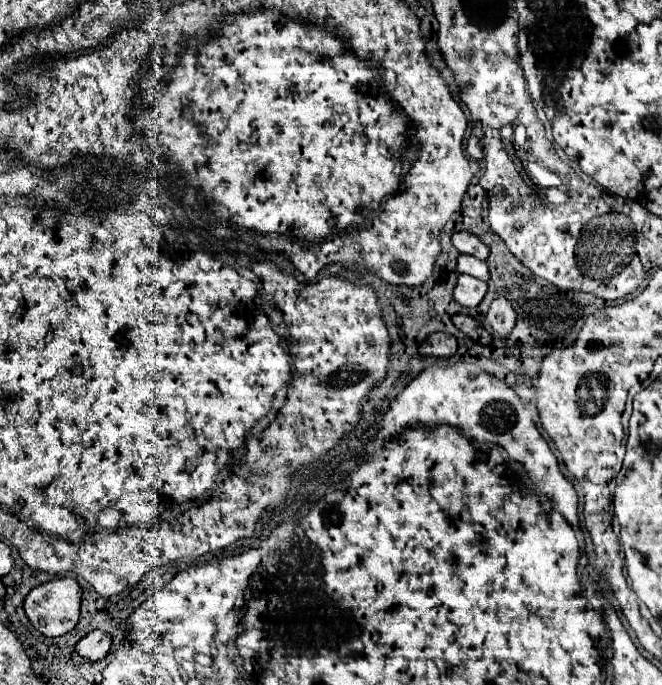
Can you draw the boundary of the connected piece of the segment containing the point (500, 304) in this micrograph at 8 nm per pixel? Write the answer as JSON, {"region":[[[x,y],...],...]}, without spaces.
{"region":[[[497,298],[497,300],[493,300],[493,304],[485,316],[485,326],[489,328],[491,334],[507,338],[515,326],[515,318],[517,318],[517,314],[515,314],[513,306],[509,304],[509,300]]]}

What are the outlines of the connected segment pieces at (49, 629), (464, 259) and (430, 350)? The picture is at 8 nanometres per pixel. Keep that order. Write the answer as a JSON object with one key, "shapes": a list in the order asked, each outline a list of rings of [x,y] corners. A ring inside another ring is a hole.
{"shapes":[[[[57,578],[33,588],[23,610],[43,636],[63,636],[79,622],[81,588],[75,578]]],[[[461,254],[459,260],[457,260],[457,270],[459,274],[469,274],[473,278],[479,278],[479,280],[489,280],[489,270],[487,270],[487,264],[483,260],[477,260],[475,256],[467,256],[467,254]]],[[[435,332],[431,334],[421,346],[419,346],[419,354],[421,356],[437,356],[437,358],[449,358],[457,352],[457,340],[451,334],[443,334],[443,332]]]]}

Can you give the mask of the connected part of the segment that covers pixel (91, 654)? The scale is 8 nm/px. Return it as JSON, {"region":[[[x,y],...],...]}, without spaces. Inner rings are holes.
{"region":[[[93,630],[89,632],[83,640],[79,640],[79,644],[75,646],[77,652],[87,658],[87,660],[101,660],[109,654],[111,650],[111,636],[107,632],[101,632],[101,630]]]}

